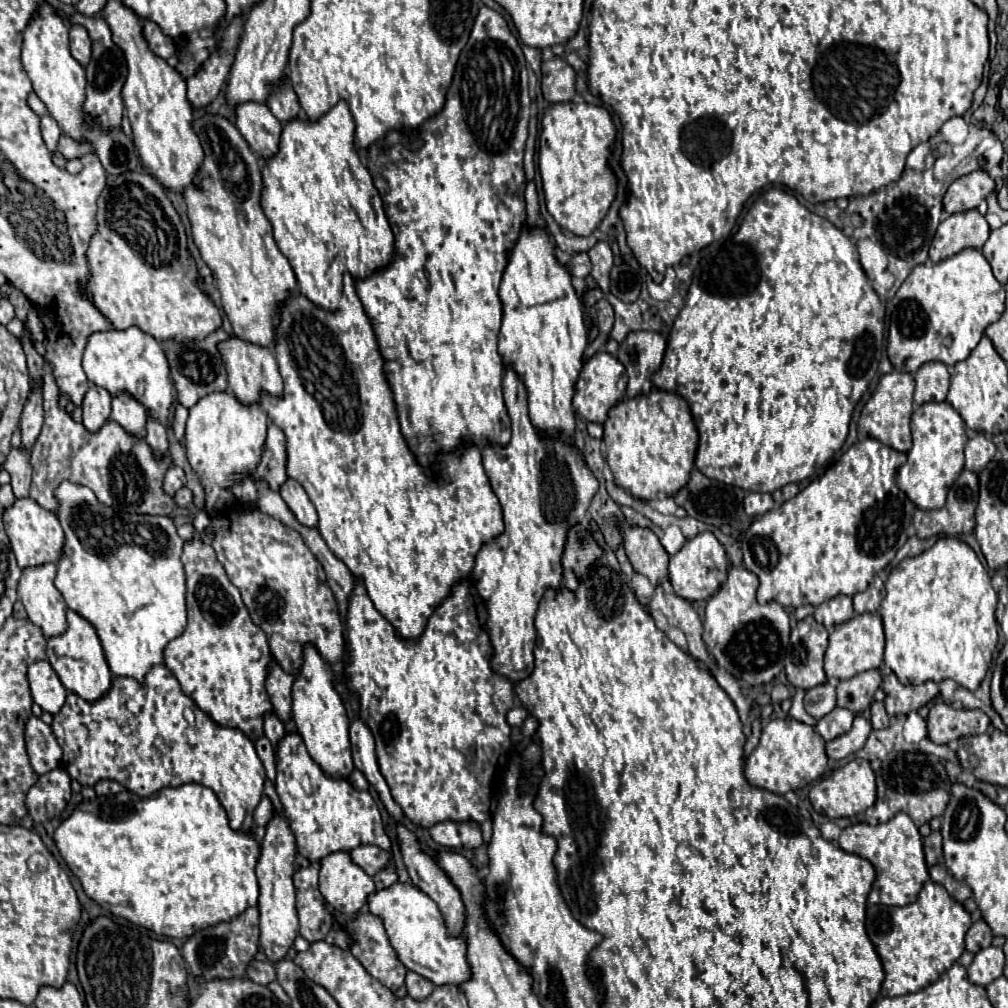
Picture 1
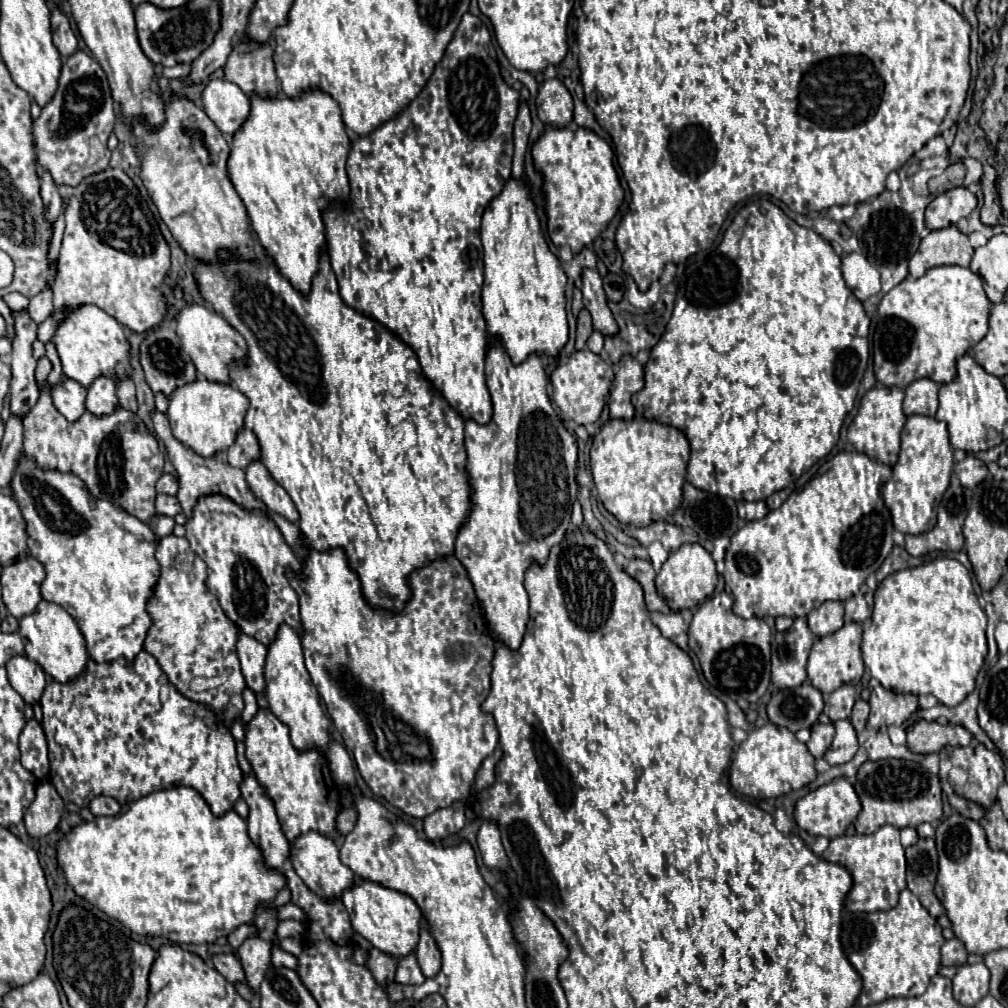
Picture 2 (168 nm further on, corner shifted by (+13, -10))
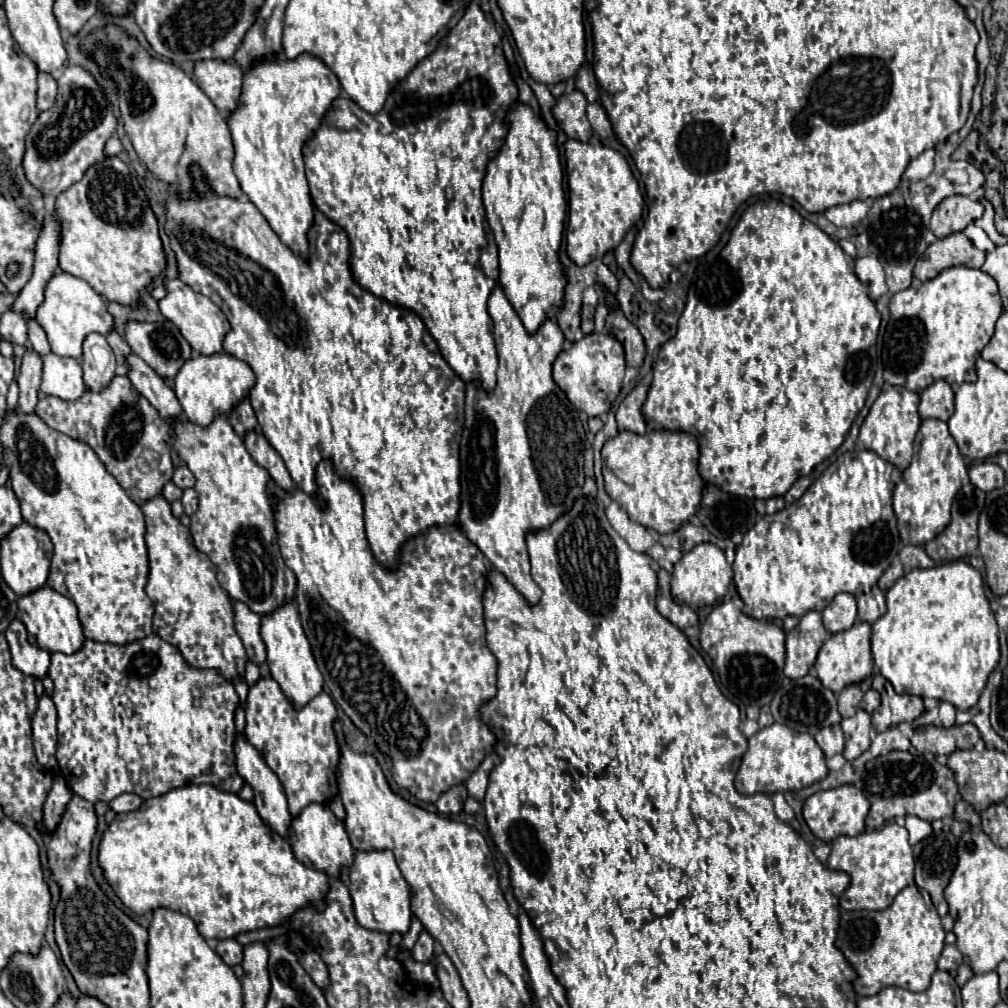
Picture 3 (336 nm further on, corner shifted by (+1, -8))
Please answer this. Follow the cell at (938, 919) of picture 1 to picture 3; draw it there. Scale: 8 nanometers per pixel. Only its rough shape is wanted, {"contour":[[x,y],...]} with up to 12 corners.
{"contour":[[930,894],[840,910],[858,996],[924,992],[944,948]]}

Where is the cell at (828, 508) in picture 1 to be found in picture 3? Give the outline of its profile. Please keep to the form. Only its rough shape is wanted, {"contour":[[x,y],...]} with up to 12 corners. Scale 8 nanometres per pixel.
{"contour":[[838,456],[736,548],[750,618],[866,594],[902,542],[902,472]]}

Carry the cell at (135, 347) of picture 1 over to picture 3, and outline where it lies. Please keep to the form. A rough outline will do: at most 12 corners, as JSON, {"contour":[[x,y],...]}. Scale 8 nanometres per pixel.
{"contour":[[58,270],[36,320],[52,352],[80,360],[114,320],[82,278]]}

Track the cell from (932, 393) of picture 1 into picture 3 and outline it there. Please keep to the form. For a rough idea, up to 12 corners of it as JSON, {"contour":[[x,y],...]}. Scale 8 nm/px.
{"contour":[[944,380],[920,392],[920,418],[948,420],[954,392]]}

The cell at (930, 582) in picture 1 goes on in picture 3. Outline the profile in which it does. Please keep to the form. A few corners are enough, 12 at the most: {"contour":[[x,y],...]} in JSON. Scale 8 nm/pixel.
{"contour":[[976,568],[886,592],[872,656],[898,694],[976,706],[1000,660]]}

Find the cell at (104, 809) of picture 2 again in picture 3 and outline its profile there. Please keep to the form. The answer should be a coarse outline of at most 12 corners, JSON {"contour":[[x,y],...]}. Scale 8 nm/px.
{"contour":[[122,794],[110,802],[118,814],[138,810],[142,798],[136,794]]}

